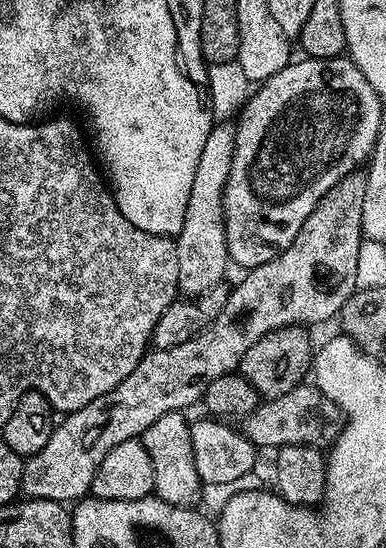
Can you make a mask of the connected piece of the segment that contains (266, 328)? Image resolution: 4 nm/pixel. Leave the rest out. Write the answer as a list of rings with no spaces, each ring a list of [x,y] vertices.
[[[354,170],[339,181],[307,214],[301,223],[299,234],[295,234],[295,242],[287,246],[271,262],[263,262],[259,266],[248,269],[237,285],[232,285],[223,310],[213,323],[208,324],[203,331],[191,336],[187,342],[170,348],[159,348],[146,351],[145,357],[107,394],[95,398],[95,402],[87,402],[77,412],[70,412],[65,420],[54,427],[47,446],[41,452],[28,457],[21,469],[20,491],[26,497],[34,500],[59,500],[76,502],[90,495],[93,479],[107,454],[119,446],[119,442],[136,440],[145,433],[151,422],[159,422],[163,414],[189,410],[193,403],[204,397],[207,386],[215,382],[215,378],[230,375],[240,365],[243,354],[251,350],[259,338],[271,334],[280,328],[292,324],[310,326],[321,324],[340,313],[341,308],[358,291],[357,271],[359,270],[359,250],[363,243],[361,219],[363,218],[363,194],[367,194],[367,175],[364,171]]]

